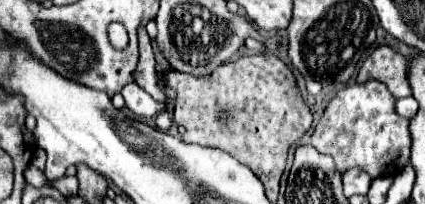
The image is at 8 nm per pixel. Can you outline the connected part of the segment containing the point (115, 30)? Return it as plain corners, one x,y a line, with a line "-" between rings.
112,23
112,25
108,27
108,35
110,35
110,43
112,43
116,49
126,47
128,35
126,35
126,29
124,29
120,23

